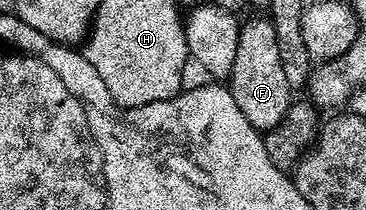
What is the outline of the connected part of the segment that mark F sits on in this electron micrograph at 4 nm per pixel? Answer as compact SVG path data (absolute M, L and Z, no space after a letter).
M269 18L250 19L238 28L236 61L228 76L228 86L240 113L260 133L270 131L281 120L292 102L292 88L280 65L280 45L276 45L276 29Z

